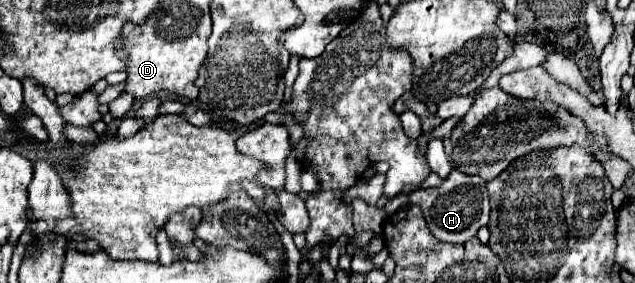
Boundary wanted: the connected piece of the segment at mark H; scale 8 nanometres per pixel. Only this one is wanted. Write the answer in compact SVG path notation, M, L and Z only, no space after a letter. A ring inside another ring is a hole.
M451 170L451 174L435 188L419 188L409 194L409 202L421 206L423 216L429 224L429 230L441 242L463 244L471 240L479 228L489 224L489 194L485 188L485 180L479 176L467 176L459 170Z

